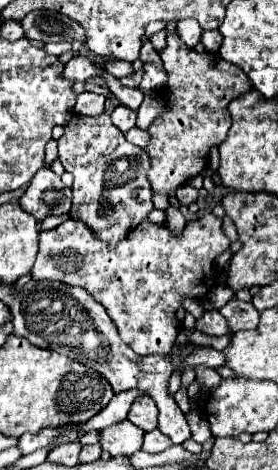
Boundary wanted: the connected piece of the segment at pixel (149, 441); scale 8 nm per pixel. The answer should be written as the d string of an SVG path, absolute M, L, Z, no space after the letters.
M154 429L154 431L146 433L142 451L146 451L146 453L160 453L160 451L164 451L168 447L170 447L170 439L166 439L166 435L162 435L158 429Z

